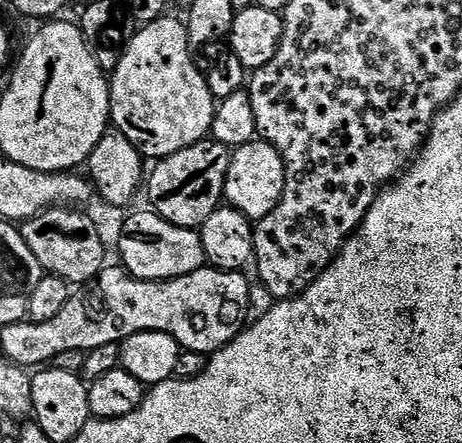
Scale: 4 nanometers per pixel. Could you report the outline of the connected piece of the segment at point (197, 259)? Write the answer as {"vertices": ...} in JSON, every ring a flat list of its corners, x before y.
{"vertices":[[147,208,142,209,129,215,123,222,123,231,119,234,120,260,118,259,122,269,135,278,150,282,164,282,204,269,207,257,199,230,169,224,169,220,165,220,160,214]]}

